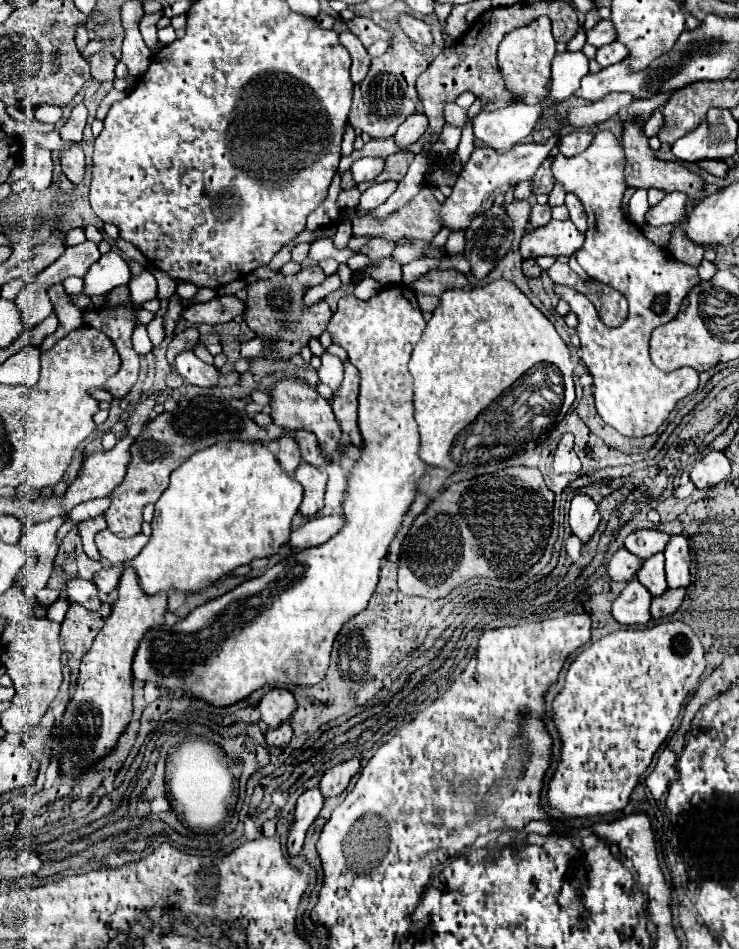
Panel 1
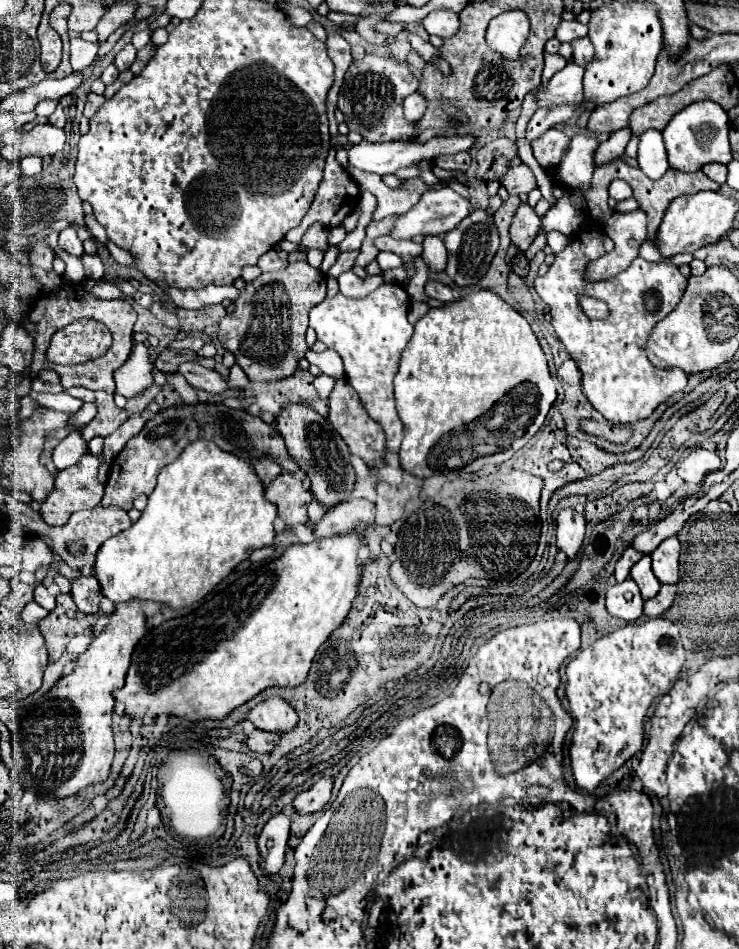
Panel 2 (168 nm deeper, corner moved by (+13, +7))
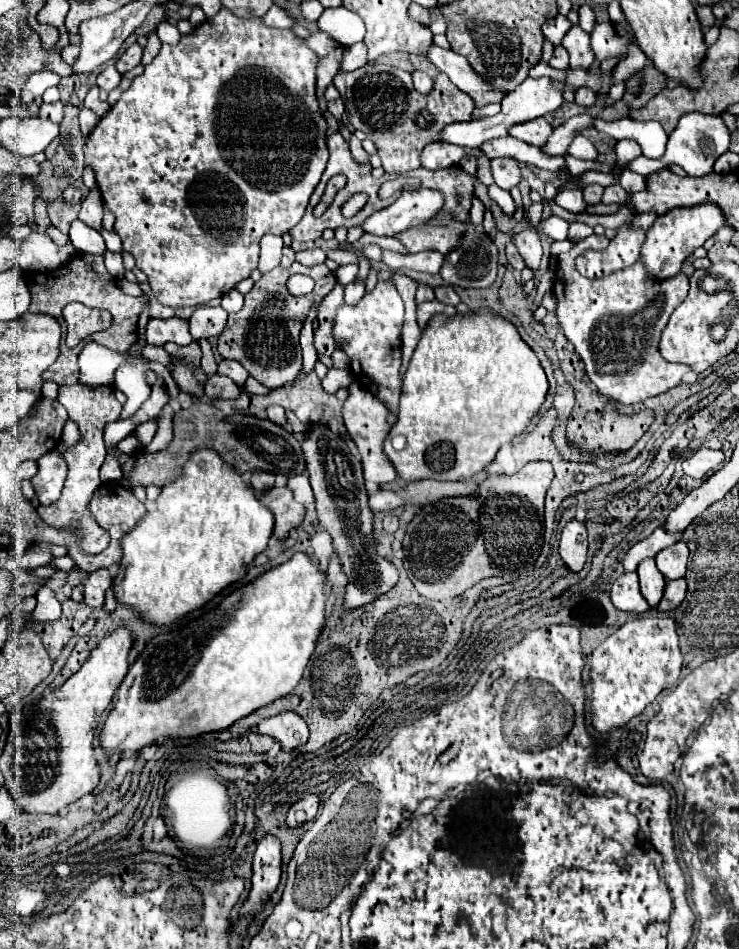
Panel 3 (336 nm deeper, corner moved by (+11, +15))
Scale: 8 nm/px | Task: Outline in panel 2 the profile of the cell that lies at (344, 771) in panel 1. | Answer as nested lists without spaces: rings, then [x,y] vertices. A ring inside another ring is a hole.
[[[320,779],[316,781],[308,791],[300,793],[294,799],[294,809],[298,815],[310,815],[316,811],[322,811],[328,803],[332,793],[332,779]]]

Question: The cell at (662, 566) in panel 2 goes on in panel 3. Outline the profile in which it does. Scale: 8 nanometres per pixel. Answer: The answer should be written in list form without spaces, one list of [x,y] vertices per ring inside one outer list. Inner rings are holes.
[[[676,541],[672,547],[656,555],[656,565],[666,579],[682,579],[686,575],[686,563],[688,563],[688,545],[684,541]]]

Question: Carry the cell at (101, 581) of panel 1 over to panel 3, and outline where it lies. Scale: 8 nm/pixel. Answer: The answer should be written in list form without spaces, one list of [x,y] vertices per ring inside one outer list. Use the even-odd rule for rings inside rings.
[[[210,447],[194,449],[186,465],[182,465],[180,475],[160,489],[156,511],[146,513],[134,529],[122,537],[122,557],[114,575],[116,599],[138,609],[146,621],[156,625],[170,625],[184,613],[202,607],[224,587],[242,579],[248,563],[268,547],[274,515],[264,507],[266,505],[262,505],[248,481],[238,469],[226,463],[218,451]]]

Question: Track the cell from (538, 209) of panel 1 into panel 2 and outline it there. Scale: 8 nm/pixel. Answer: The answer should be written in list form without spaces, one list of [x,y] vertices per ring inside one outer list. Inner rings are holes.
[[[522,203],[520,209],[516,211],[516,217],[514,217],[512,227],[510,227],[510,239],[512,239],[512,243],[522,253],[526,253],[526,249],[536,239],[536,233],[540,231],[540,225],[542,225],[542,221],[536,215],[536,211],[528,203]]]

